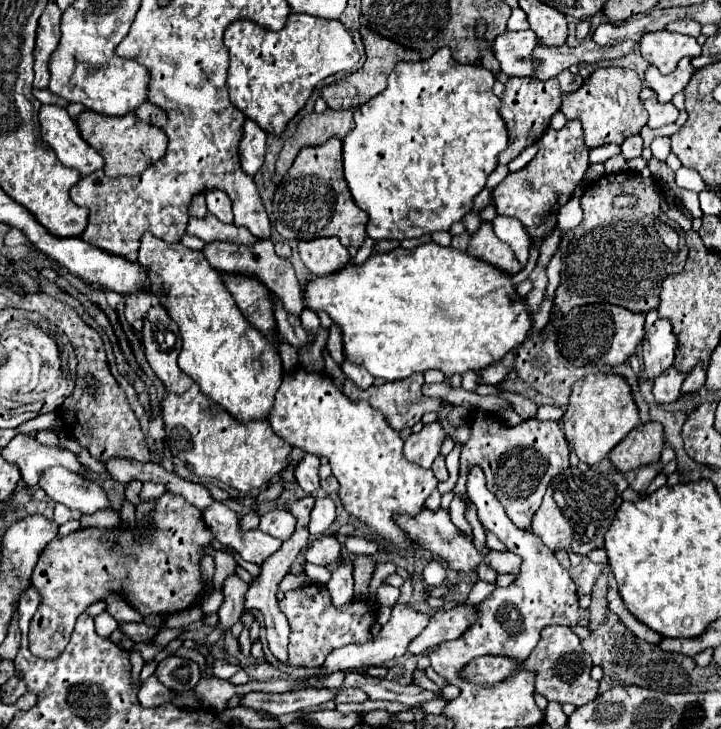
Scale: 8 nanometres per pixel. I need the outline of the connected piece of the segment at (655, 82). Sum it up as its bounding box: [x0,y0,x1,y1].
[645,58,695,104]

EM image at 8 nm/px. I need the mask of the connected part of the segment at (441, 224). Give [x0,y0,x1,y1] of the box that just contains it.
[343,46,507,240]

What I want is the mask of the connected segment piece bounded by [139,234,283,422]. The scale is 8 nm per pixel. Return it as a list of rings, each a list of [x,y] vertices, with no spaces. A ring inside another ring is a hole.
[[[143,234],[139,262],[151,270],[153,292],[179,324],[183,338],[179,368],[199,384],[205,396],[221,404],[237,422],[267,420],[275,392],[283,380],[281,356],[271,342],[243,318],[223,286],[219,272],[207,264],[199,250],[185,248],[183,244],[165,244],[153,234]],[[255,358],[261,362],[259,368],[253,366]]]

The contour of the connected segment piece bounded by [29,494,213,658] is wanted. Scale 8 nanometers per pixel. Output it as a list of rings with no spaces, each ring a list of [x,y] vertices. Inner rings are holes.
[[[163,494],[157,498],[157,506],[143,522],[155,524],[155,532],[147,538],[137,536],[133,528],[121,530],[99,530],[99,528],[79,528],[65,538],[55,538],[41,552],[39,562],[33,570],[31,582],[39,592],[39,608],[29,626],[29,650],[39,658],[59,658],[69,644],[69,636],[73,632],[75,620],[85,608],[93,602],[103,600],[107,594],[115,592],[123,598],[129,598],[131,606],[137,608],[143,616],[147,614],[173,614],[189,608],[197,602],[197,594],[201,592],[199,582],[199,560],[203,558],[201,548],[209,546],[213,534],[211,528],[203,522],[203,514],[195,510],[195,506],[187,504],[177,494]]]

